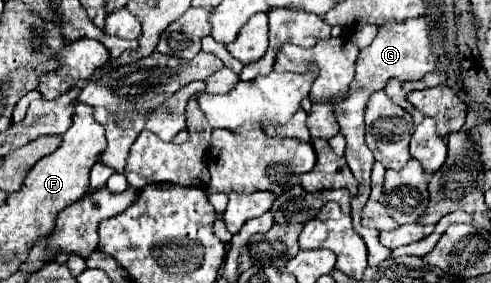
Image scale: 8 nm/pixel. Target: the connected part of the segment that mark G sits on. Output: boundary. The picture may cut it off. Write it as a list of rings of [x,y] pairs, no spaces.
[[[412,18],[412,20],[404,20],[404,22],[382,24],[376,40],[368,48],[360,50],[360,54],[358,54],[356,76],[348,88],[348,96],[340,102],[332,102],[338,124],[340,124],[340,132],[346,138],[344,158],[346,158],[354,178],[358,180],[358,194],[352,198],[352,220],[354,220],[356,232],[364,238],[364,242],[368,246],[368,264],[370,266],[378,266],[382,260],[386,260],[390,256],[390,250],[378,242],[378,230],[364,228],[360,224],[360,212],[362,212],[364,204],[368,202],[368,194],[370,194],[370,170],[374,164],[374,156],[372,156],[372,152],[368,152],[368,146],[364,144],[364,110],[366,110],[366,102],[368,102],[370,94],[384,90],[384,86],[390,78],[396,78],[400,82],[420,80],[420,78],[424,78],[424,74],[428,74],[436,68],[436,58],[432,54],[432,46],[430,46],[430,38],[428,38],[428,30],[430,30],[428,24],[430,24],[428,18]]]

